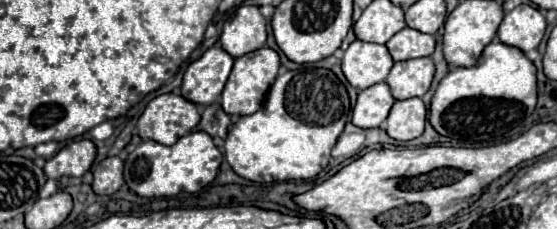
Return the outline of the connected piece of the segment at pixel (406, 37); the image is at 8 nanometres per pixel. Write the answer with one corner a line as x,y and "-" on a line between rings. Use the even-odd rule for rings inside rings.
403,28
387,42
387,48
389,48
393,60
423,58
423,56
433,54
435,36
419,32
419,30
413,30
413,28

